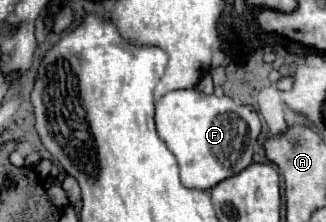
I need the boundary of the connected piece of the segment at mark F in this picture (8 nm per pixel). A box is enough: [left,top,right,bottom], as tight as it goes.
[156,89,260,191]

